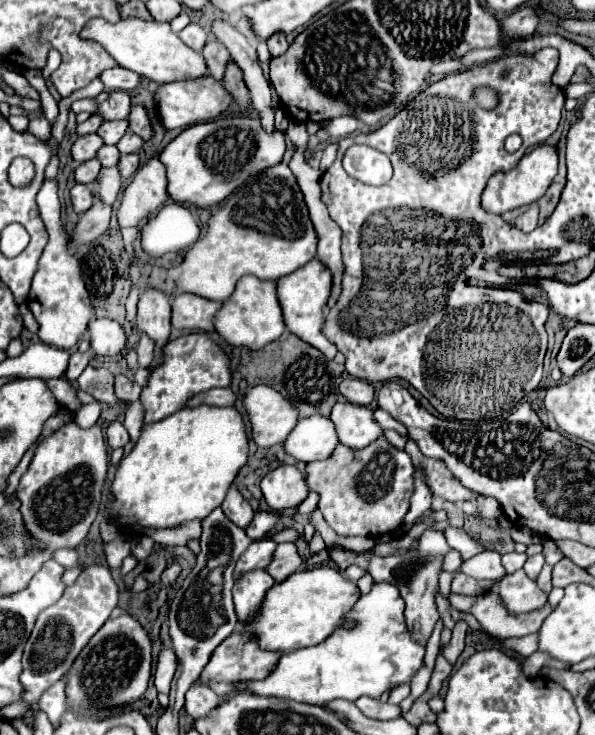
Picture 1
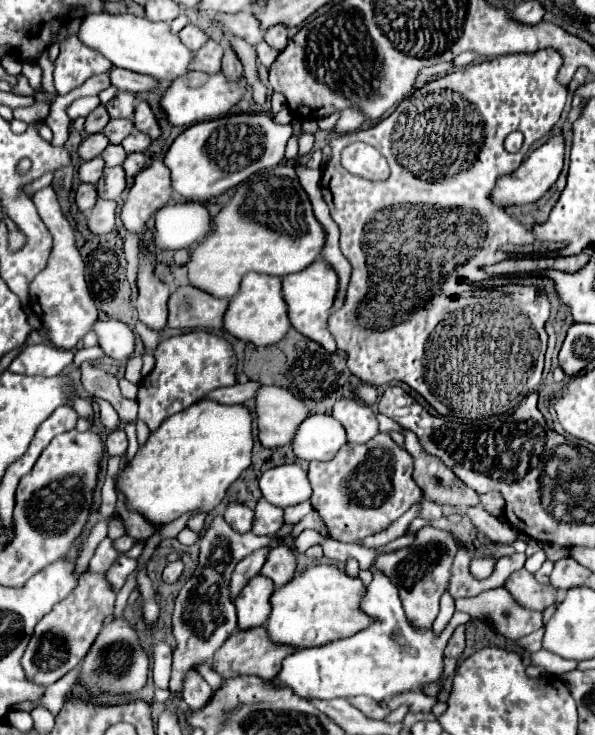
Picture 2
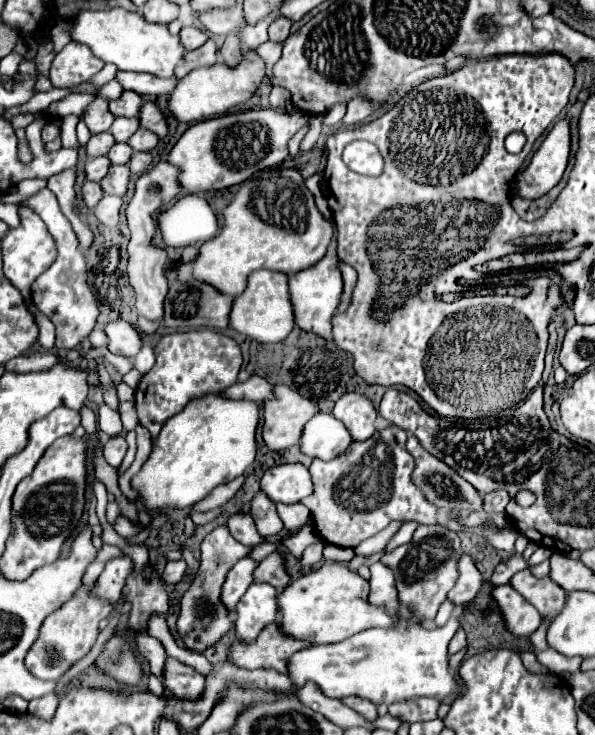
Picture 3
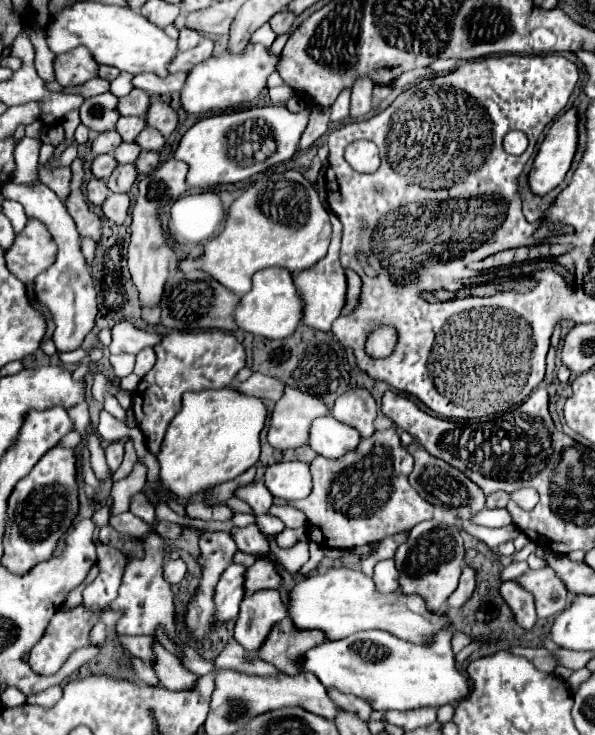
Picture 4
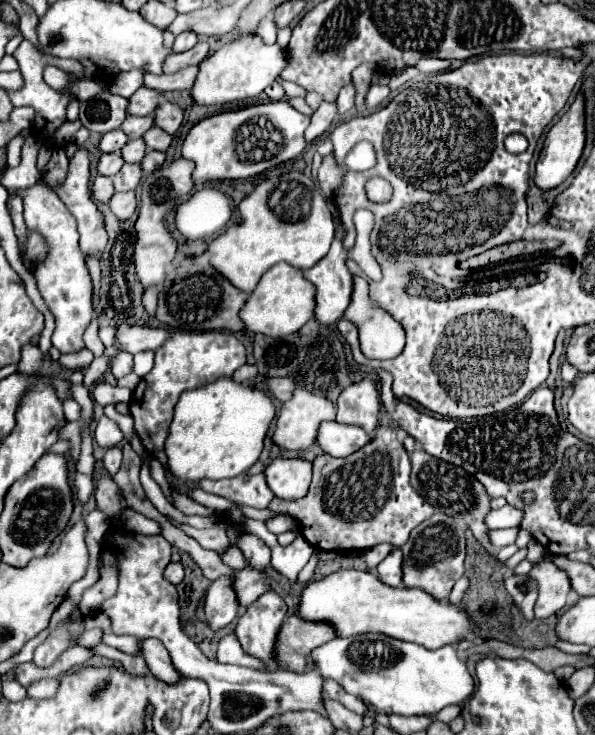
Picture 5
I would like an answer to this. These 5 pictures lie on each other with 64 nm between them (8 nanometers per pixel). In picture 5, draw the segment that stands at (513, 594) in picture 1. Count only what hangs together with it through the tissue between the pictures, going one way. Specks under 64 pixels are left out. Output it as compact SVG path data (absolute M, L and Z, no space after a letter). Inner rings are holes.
M542 560L528 572L528 578L538 586L538 600L536 600L536 618L548 618L560 612L566 606L566 598L570 592L568 576L560 572L550 560Z

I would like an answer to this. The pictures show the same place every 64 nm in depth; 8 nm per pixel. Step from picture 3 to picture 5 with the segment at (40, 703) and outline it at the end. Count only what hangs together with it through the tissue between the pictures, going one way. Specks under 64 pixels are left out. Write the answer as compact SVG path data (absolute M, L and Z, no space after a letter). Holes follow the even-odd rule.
M40 680L32 686L28 686L28 696L44 696L44 698L52 698L56 696L58 690L58 680Z

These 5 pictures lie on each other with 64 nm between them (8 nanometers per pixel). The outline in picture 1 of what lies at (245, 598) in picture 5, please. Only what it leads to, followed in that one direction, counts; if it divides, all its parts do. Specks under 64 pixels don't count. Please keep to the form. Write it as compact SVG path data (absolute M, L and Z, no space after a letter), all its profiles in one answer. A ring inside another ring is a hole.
M288 542L288 544L278 544L274 558L272 558L272 564L266 570L268 570L268 574L274 576L276 582L282 582L292 572L296 572L300 566L302 566L302 558L296 550L296 544Z

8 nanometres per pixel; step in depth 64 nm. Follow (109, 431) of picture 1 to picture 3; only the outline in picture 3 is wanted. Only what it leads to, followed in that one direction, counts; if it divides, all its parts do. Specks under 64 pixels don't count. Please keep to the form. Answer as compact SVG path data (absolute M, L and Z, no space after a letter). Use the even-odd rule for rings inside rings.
M122 434L112 436L112 438L104 444L104 458L106 458L106 462L108 462L110 466L118 468L120 462L122 462L122 458L124 458L124 454L126 454L126 450L128 450L128 444L126 444L124 436L122 436Z

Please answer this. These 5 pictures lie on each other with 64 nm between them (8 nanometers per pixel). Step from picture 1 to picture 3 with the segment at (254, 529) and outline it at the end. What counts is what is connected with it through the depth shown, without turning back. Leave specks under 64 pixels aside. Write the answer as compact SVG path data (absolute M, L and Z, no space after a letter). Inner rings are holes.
M258 492L252 500L252 508L250 508L250 514L256 522L256 530L262 538L268 538L268 536L276 536L284 530L284 524L276 512L276 504L272 500L266 498L264 492Z

